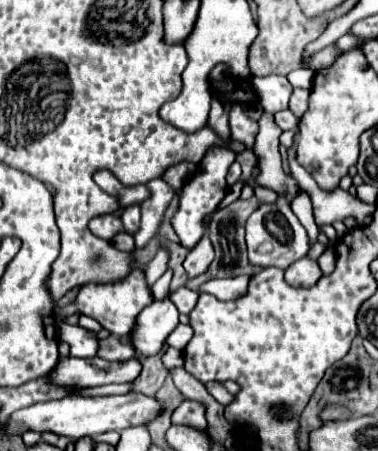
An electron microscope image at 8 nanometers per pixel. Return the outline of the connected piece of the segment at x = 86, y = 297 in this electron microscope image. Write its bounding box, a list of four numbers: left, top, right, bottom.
[67,269,153,337]

